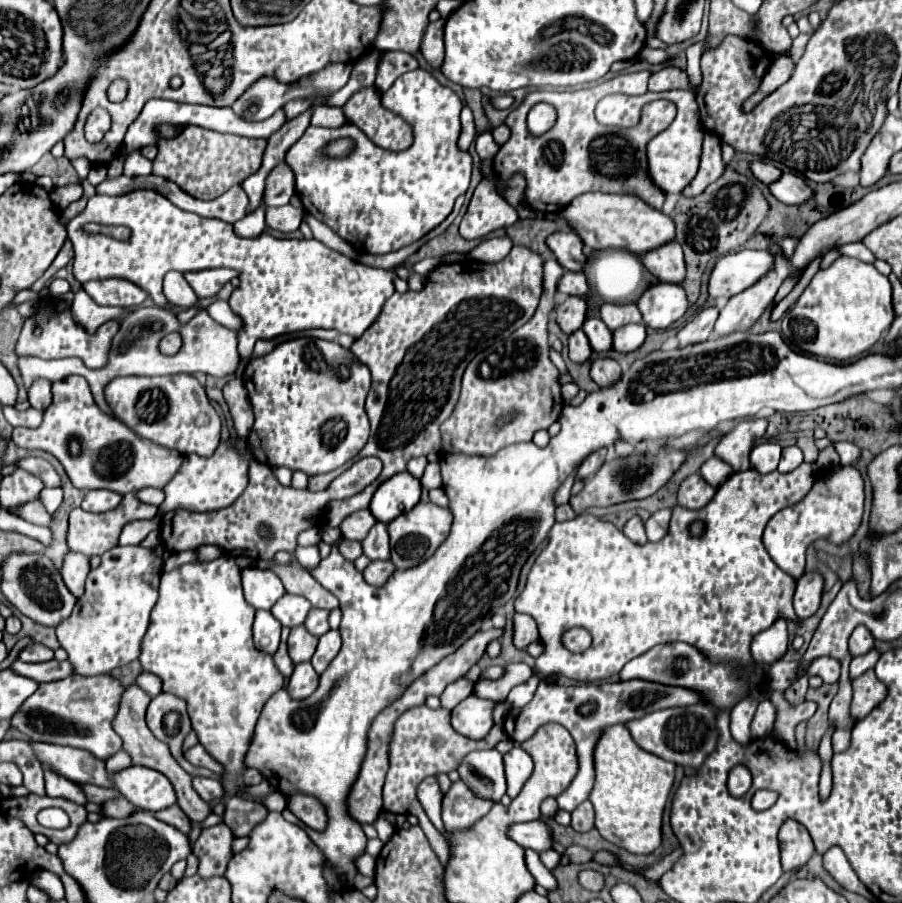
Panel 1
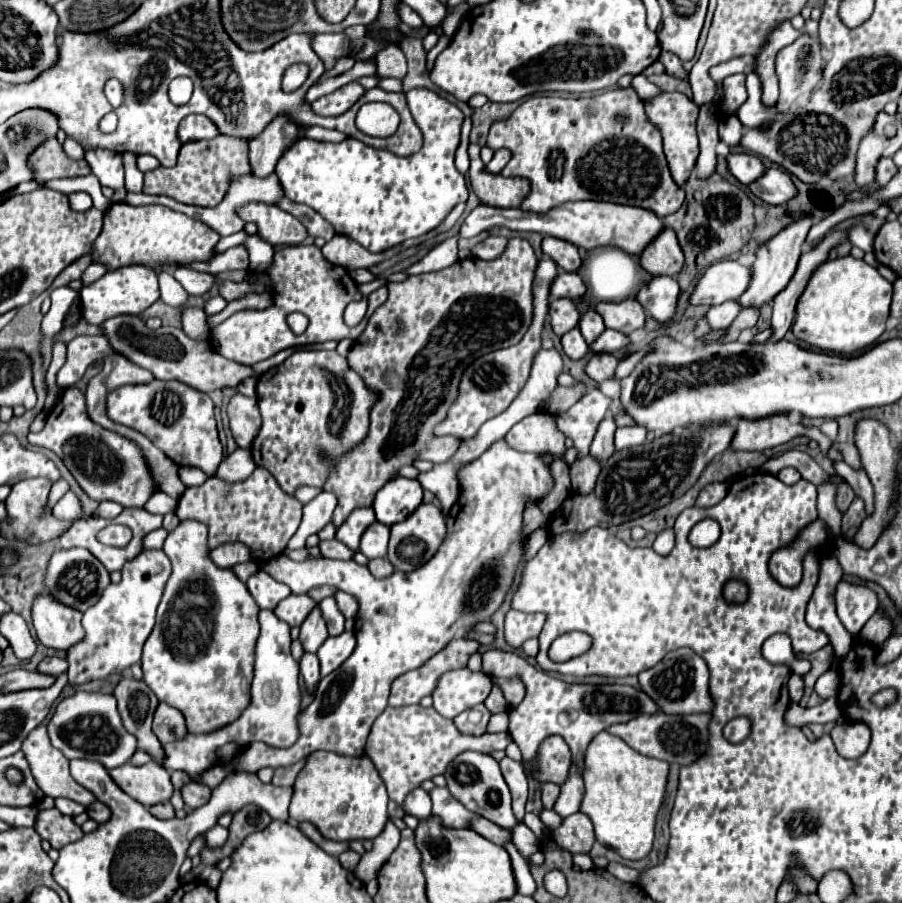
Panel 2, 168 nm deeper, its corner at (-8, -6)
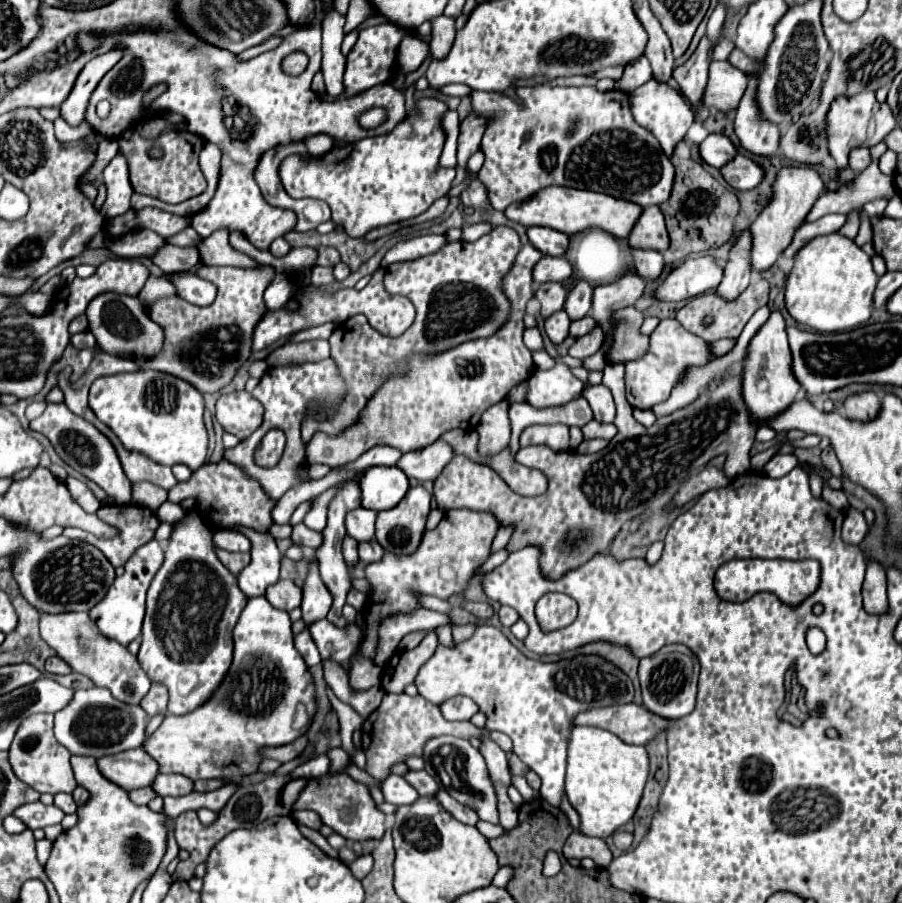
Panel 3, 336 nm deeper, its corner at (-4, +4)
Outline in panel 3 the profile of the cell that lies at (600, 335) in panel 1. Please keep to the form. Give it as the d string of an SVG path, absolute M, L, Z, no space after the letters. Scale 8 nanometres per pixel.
M580 280L566 296L566 314L570 316L570 320L578 320L584 318L590 312L592 306L592 286L584 280Z

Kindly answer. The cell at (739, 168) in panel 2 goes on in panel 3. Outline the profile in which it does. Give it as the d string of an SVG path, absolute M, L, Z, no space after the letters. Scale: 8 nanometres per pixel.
M708 134L708 138L698 144L698 152L702 160L714 168L724 166L730 158L736 156L734 144L724 134Z

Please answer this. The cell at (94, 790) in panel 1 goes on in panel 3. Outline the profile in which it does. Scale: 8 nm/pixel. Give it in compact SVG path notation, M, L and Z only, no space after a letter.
M32 714L18 726L18 732L14 736L14 742L8 750L8 760L14 770L14 774L28 786L32 786L36 792L44 794L60 794L60 792L72 792L78 784L72 774L70 766L70 752L54 738L52 732L52 714Z

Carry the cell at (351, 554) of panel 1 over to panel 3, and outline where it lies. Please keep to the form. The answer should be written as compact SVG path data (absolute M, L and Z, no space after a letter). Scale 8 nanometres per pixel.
M296 524L292 528L292 542L300 544L300 546L310 546L310 548L318 548L322 544L322 534L314 532L310 528L306 528L304 524Z

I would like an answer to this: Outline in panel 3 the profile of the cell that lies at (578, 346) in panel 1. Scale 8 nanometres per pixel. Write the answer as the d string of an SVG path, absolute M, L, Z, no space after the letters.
M558 310L558 314L552 314L550 318L544 320L544 330L554 344L564 342L564 338L568 336L568 328L570 328L570 318L566 318L566 312L562 310Z

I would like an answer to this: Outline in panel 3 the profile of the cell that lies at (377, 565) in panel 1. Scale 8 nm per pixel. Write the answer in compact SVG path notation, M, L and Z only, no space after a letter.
M370 540L370 542L358 544L358 554L360 554L362 562L372 564L372 562L378 562L384 556L384 550L382 550L382 546L378 546L376 540Z

